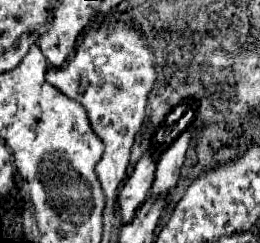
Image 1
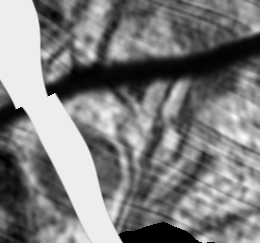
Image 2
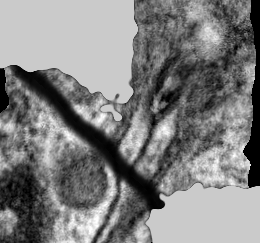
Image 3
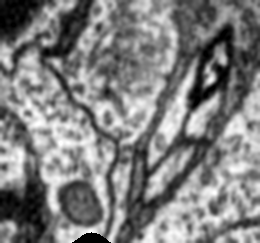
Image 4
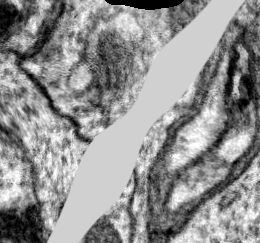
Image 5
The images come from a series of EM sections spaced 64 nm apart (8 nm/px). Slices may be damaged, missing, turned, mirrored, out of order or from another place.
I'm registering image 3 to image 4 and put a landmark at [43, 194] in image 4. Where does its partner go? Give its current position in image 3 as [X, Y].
[44, 179]

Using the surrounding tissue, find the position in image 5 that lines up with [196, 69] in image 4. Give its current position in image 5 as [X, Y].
[217, 102]

